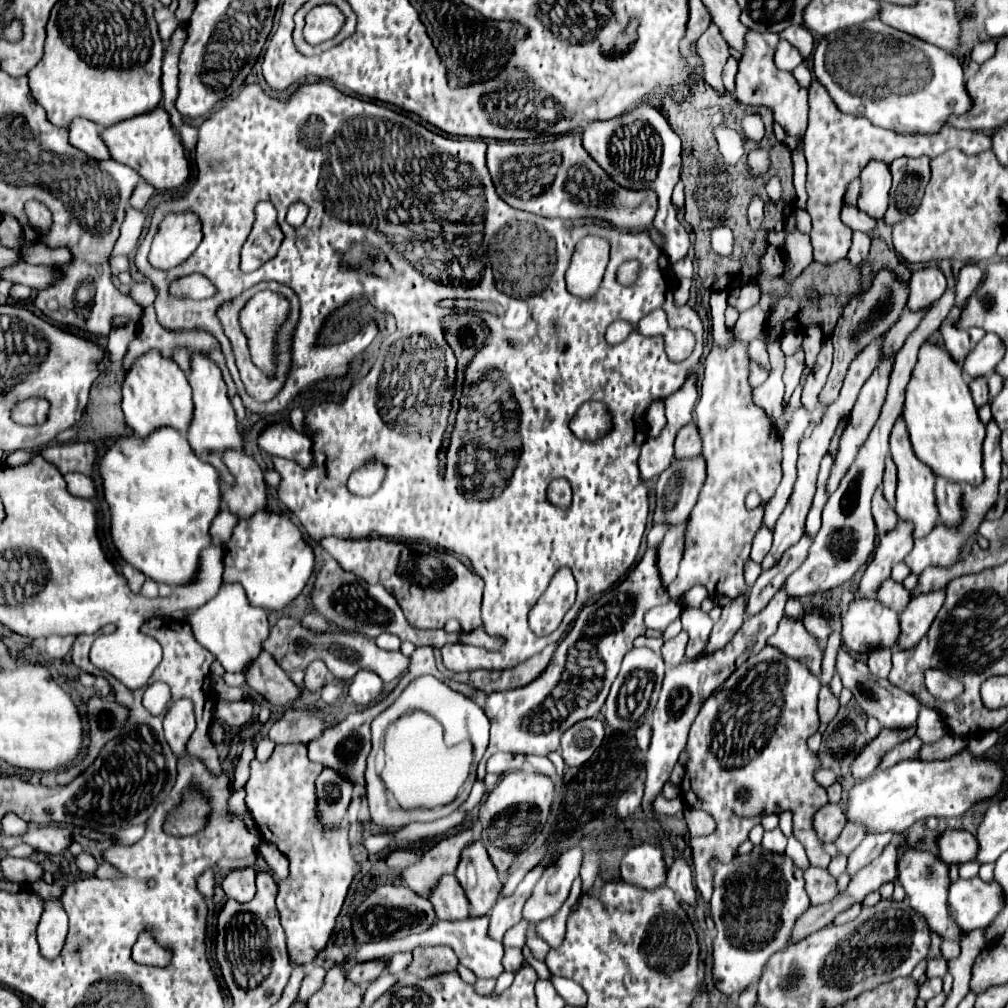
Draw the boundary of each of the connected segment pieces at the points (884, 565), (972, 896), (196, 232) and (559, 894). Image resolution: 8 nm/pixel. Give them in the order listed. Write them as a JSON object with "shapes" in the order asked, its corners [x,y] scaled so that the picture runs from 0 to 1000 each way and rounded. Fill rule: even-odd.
{"shapes":[[[[892,516],[892,522],[888,526],[880,528],[870,544],[868,550],[856,567],[856,573],[852,577],[852,593],[866,593],[872,585],[872,581],[884,571],[884,563],[898,556],[898,552],[906,544],[906,532],[904,532],[904,518]]],[[[971,869],[949,873],[941,879],[939,899],[943,911],[955,925],[977,921],[995,901],[995,883],[989,875],[975,875]]],[[[168,212],[152,238],[148,260],[152,266],[168,268],[188,256],[199,240],[199,224],[193,212]]],[[[574,839],[561,843],[555,849],[555,853],[541,863],[527,891],[521,895],[519,913],[533,917],[537,913],[551,909],[559,899],[559,895],[563,893],[566,875],[574,869],[576,855],[578,855],[578,843],[574,843]]]]}

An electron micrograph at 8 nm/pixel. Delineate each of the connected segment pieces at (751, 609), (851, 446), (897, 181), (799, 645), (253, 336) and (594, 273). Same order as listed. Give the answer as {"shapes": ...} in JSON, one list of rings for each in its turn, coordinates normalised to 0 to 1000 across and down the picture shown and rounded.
{"shapes":[[[[797,532],[789,542],[785,542],[785,546],[777,550],[777,554],[765,565],[755,567],[755,571],[751,573],[751,577],[747,579],[741,591],[741,599],[739,599],[741,611],[755,607],[763,599],[767,589],[773,583],[777,583],[779,575],[797,560],[797,554],[801,554],[801,542],[805,542],[805,534]]],[[[878,353],[878,355],[872,359],[872,363],[866,367],[866,371],[860,375],[860,379],[856,381],[856,385],[854,385],[854,389],[852,389],[852,395],[850,395],[850,399],[848,399],[848,403],[846,403],[846,407],[844,407],[842,423],[838,425],[838,429],[836,429],[836,433],[834,433],[832,448],[830,448],[828,460],[826,460],[826,464],[824,464],[822,482],[820,482],[822,488],[830,486],[832,478],[834,478],[834,474],[836,474],[836,468],[840,468],[840,462],[844,462],[844,458],[848,456],[848,450],[850,450],[850,446],[852,446],[850,440],[860,435],[860,431],[864,429],[864,423],[868,421],[868,417],[870,417],[870,413],[872,413],[872,407],[874,407],[874,403],[876,403],[876,399],[878,399],[880,381],[882,381],[882,371],[884,371],[884,367],[886,367],[886,357],[888,357],[888,353]]],[[[920,155],[890,157],[882,165],[886,173],[886,187],[878,218],[888,222],[892,220],[892,216],[898,216],[900,212],[908,210],[918,192],[918,185],[922,183],[924,169]]],[[[777,613],[777,617],[771,623],[771,629],[763,633],[765,641],[773,641],[777,649],[791,653],[793,657],[801,659],[801,663],[813,671],[814,669],[814,657],[816,657],[816,641],[814,637],[799,625],[799,621],[793,615]]],[[[261,288],[261,290],[253,292],[241,304],[241,308],[237,310],[237,321],[239,321],[241,331],[245,333],[249,357],[267,375],[273,373],[273,363],[275,363],[275,357],[273,357],[273,335],[275,335],[275,329],[281,323],[281,319],[287,315],[287,310],[289,310],[287,298],[281,292],[275,292],[275,290],[269,290],[269,288]]],[[[580,234],[570,244],[570,252],[563,266],[563,288],[572,296],[588,296],[605,255],[605,243],[596,234]]]]}

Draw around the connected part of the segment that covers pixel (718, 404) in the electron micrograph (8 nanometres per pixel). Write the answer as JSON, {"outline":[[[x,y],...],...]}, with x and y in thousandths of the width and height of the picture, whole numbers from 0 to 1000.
{"outline":[[[727,333],[721,345],[707,343],[699,355],[699,373],[695,383],[695,395],[689,403],[689,421],[697,438],[695,452],[699,454],[699,460],[701,460],[701,472],[693,488],[691,500],[682,516],[680,546],[678,546],[674,569],[662,581],[664,593],[668,597],[676,597],[676,591],[689,579],[697,579],[705,589],[715,589],[725,593],[733,593],[741,589],[743,585],[737,575],[737,562],[743,556],[745,538],[751,526],[755,524],[757,504],[753,502],[743,506],[739,502],[739,492],[743,488],[751,488],[757,496],[761,496],[771,486],[775,478],[775,437],[773,433],[769,433],[769,423],[763,417],[763,413],[745,397],[745,381],[741,377],[743,373],[741,359],[743,359],[741,341],[731,339]]]}

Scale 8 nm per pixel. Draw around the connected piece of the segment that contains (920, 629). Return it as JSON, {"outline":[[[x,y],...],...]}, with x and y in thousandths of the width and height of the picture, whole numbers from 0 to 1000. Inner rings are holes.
{"outline":[[[938,583],[908,591],[904,595],[904,601],[900,601],[900,605],[892,611],[892,617],[896,621],[896,633],[892,633],[890,643],[908,641],[916,633],[916,629],[920,629],[924,617],[928,615],[936,599],[938,599]]]}

